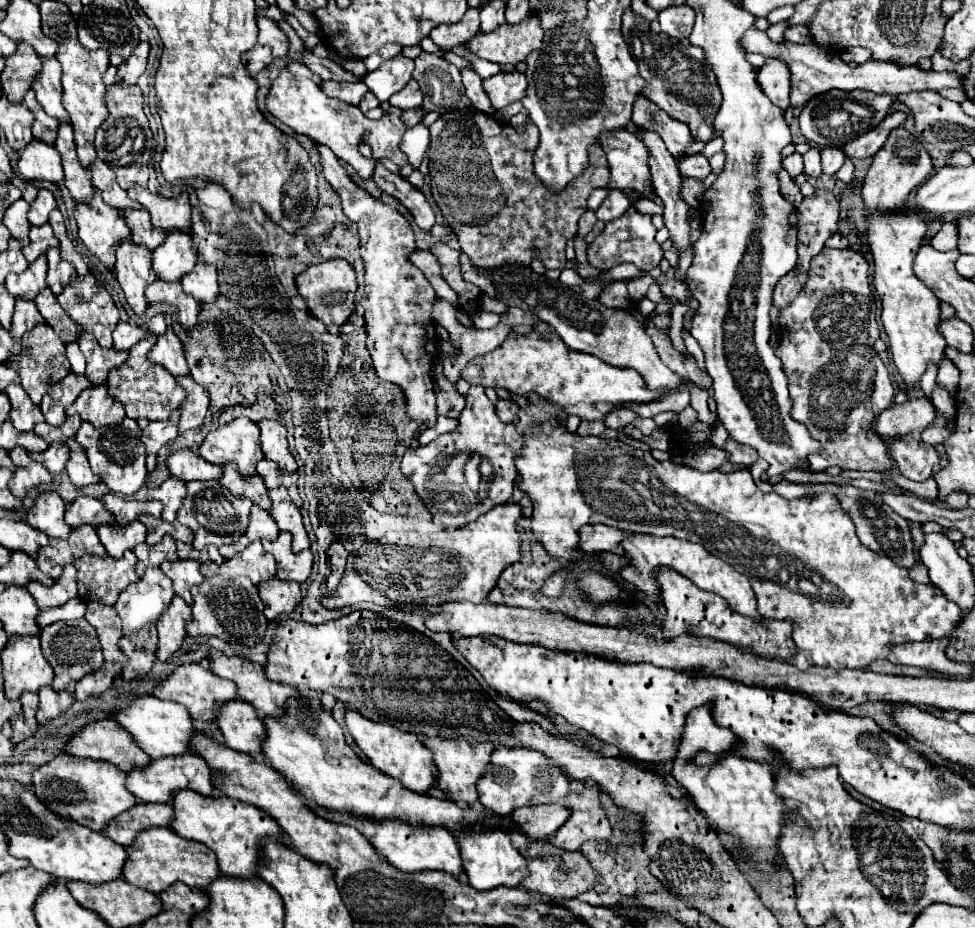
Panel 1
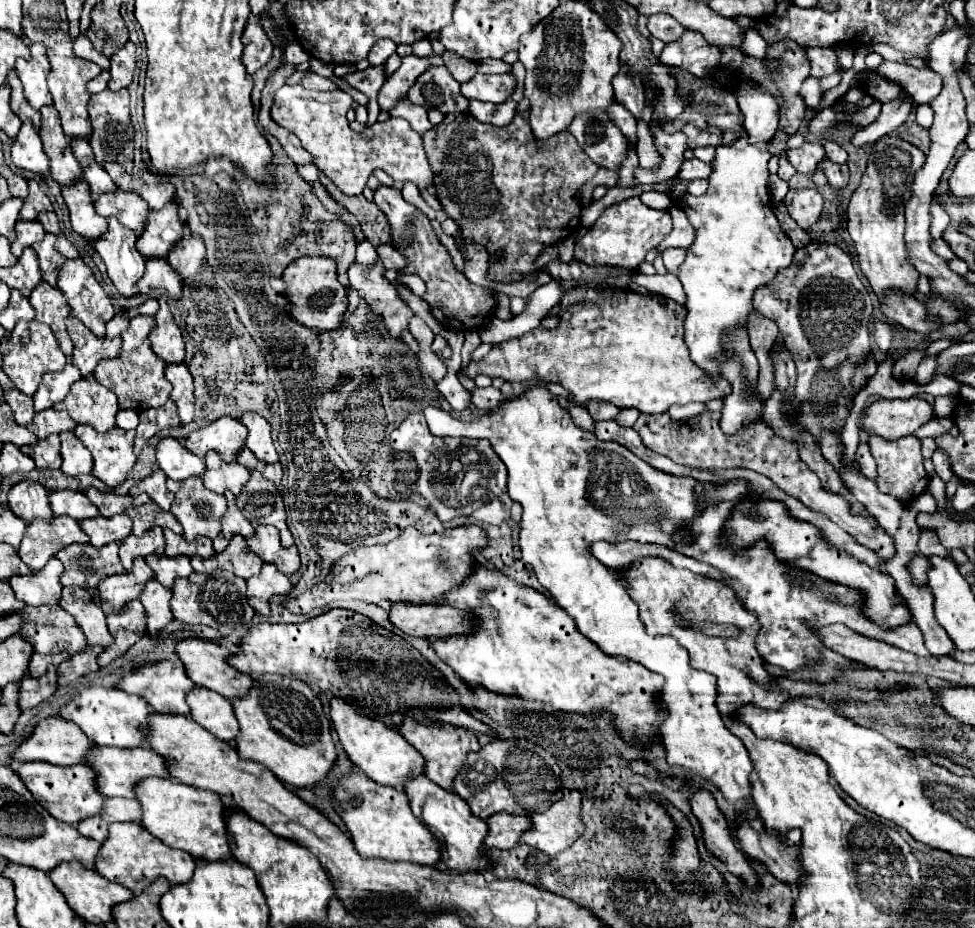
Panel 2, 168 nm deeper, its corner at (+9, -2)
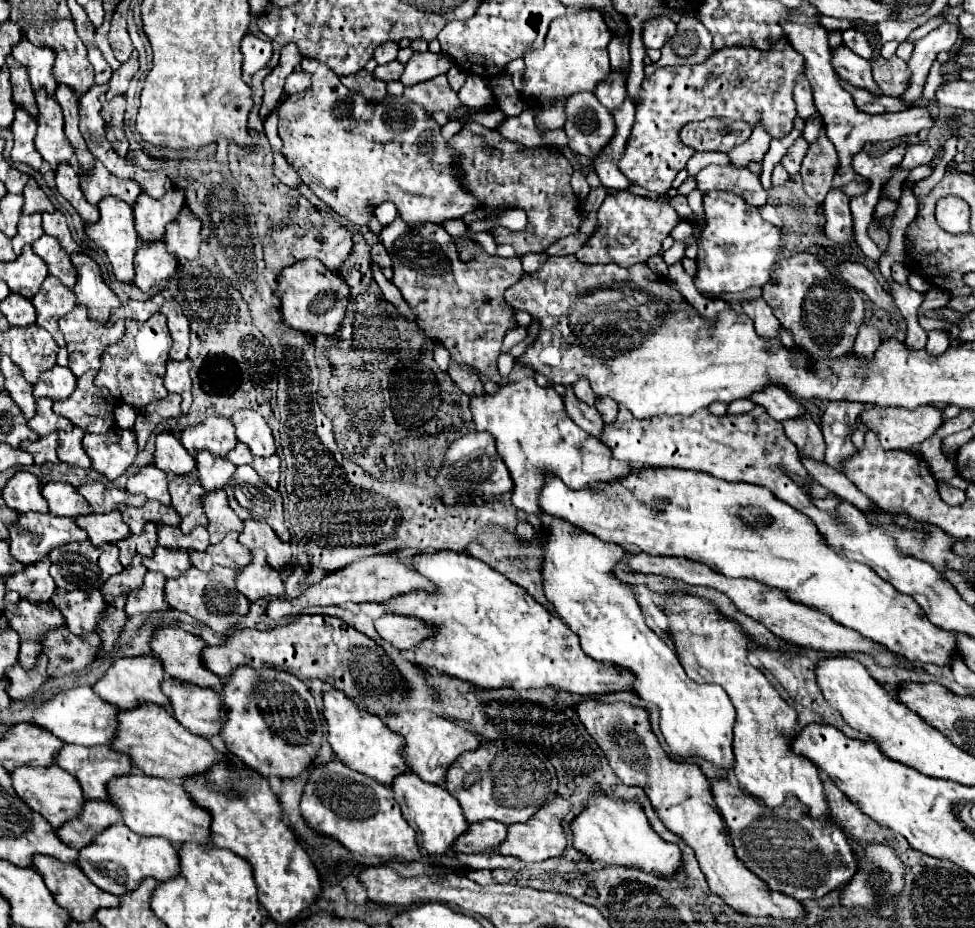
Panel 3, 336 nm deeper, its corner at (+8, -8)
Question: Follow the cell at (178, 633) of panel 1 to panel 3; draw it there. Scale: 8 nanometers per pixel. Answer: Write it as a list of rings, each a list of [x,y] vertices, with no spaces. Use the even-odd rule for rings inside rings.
[[[147,572],[143,586],[127,596],[127,604],[125,604],[127,616],[169,610],[165,598],[163,598],[163,586],[165,586],[165,578],[161,574]]]

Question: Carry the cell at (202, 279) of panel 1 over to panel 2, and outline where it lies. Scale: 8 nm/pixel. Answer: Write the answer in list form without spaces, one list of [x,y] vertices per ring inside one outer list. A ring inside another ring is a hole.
[[[186,232],[182,240],[178,242],[178,248],[170,252],[168,262],[184,280],[188,280],[188,278],[194,278],[202,270],[204,256],[206,256],[206,248],[202,238],[194,232]]]

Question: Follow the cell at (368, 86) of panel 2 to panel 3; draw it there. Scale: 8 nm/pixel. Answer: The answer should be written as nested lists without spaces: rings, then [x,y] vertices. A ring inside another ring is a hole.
[[[395,60],[395,62],[387,64],[387,66],[377,66],[377,68],[375,68],[375,72],[373,72],[373,76],[375,76],[377,80],[391,82],[391,80],[397,80],[401,72],[403,72],[403,64],[399,64],[399,62]]]

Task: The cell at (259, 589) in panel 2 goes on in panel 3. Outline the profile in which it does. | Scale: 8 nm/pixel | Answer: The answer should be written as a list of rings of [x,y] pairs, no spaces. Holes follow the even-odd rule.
[[[251,550],[253,562],[249,568],[237,574],[237,588],[247,596],[249,602],[257,602],[261,598],[281,598],[285,594],[285,584],[275,568],[271,568],[265,560],[263,550]]]

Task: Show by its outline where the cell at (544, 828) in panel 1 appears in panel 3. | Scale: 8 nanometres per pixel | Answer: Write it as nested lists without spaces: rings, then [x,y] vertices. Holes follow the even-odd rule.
[[[483,820],[479,824],[471,824],[471,830],[459,842],[455,842],[453,852],[461,854],[475,854],[483,850],[495,850],[507,838],[507,826],[495,820]]]

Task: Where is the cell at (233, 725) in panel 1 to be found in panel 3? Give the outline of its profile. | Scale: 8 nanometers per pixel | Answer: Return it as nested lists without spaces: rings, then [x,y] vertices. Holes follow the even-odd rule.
[[[165,678],[161,684],[165,696],[171,700],[175,718],[195,736],[217,736],[225,722],[225,708],[215,690],[203,690],[187,682]]]

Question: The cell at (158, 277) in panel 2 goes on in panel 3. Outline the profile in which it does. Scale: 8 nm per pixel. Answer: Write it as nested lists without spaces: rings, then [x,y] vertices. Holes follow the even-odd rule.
[[[163,242],[159,246],[139,246],[139,254],[135,254],[135,286],[141,292],[149,292],[157,282],[175,278],[175,270],[177,262],[163,250]]]

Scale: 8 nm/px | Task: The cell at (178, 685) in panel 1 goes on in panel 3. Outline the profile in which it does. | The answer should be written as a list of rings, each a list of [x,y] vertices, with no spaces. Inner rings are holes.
[[[137,656],[137,658],[121,658],[117,660],[107,674],[93,686],[99,696],[111,704],[117,704],[121,710],[133,710],[143,704],[169,706],[167,696],[161,692],[161,682],[165,680],[165,666],[157,656]]]

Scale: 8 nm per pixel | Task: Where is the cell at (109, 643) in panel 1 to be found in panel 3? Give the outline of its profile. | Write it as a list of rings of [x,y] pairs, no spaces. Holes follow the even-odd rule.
[[[57,590],[55,598],[51,600],[55,608],[67,618],[67,628],[77,636],[85,632],[95,632],[101,612],[107,608],[105,598],[99,590]]]

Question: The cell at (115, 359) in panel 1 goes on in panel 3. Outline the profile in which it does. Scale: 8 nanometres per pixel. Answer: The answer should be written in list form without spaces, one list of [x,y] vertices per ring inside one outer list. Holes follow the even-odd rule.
[[[75,306],[71,314],[59,320],[69,350],[69,370],[79,378],[89,370],[101,368],[101,354],[105,346],[117,344],[125,334],[125,322],[99,324],[87,318],[85,306]]]

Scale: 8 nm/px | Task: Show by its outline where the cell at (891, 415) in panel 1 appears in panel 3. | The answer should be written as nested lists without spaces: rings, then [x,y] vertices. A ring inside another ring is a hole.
[[[935,406],[907,408],[869,408],[861,422],[879,436],[887,450],[911,450],[941,426],[941,410]]]

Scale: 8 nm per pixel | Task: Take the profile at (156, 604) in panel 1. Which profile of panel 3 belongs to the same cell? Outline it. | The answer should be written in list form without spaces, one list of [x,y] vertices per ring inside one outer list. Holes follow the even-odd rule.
[[[131,564],[131,566],[125,568],[121,574],[111,576],[111,578],[103,584],[103,588],[101,588],[103,598],[105,598],[109,604],[113,604],[115,598],[119,598],[119,596],[125,598],[129,592],[133,592],[133,590],[137,590],[137,588],[141,586],[145,572],[147,572],[147,568],[145,568],[143,564]]]

